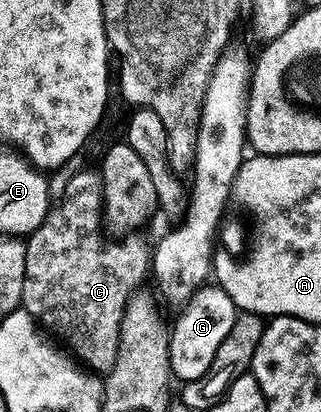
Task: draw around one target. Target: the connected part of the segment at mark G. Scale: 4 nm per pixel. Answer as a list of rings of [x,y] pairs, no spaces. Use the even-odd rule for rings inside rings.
[[[206,285],[198,289],[180,308],[177,320],[172,320],[169,333],[169,360],[173,379],[182,384],[201,379],[207,369],[211,369],[211,361],[215,361],[215,353],[219,353],[219,345],[231,333],[231,325],[235,325],[238,317],[237,306],[216,285]]]

